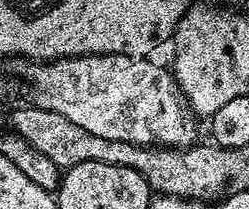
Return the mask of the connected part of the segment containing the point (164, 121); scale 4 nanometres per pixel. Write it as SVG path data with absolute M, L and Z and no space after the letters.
M68 55L53 61L30 61L22 75L30 82L30 95L33 106L43 107L60 113L96 133L96 137L108 137L110 141L128 141L141 147L189 147L195 142L190 127L186 124L187 108L182 92L174 82L173 74L153 63L153 58L136 55Z

